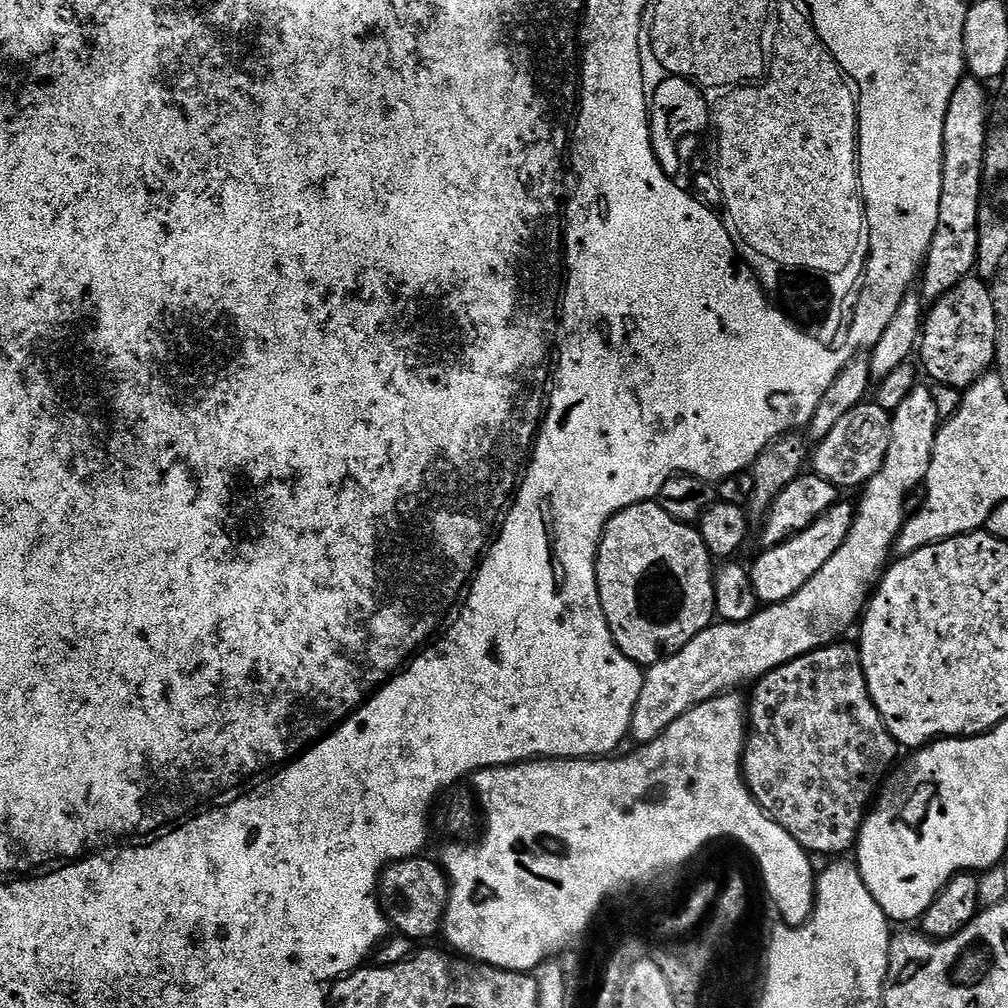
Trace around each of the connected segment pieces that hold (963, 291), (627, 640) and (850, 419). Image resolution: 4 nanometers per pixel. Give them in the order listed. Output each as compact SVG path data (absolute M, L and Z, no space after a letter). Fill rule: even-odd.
M966 278L961 284L954 286L952 292L946 293L941 300L935 301L927 309L926 323L919 338L918 357L920 356L921 360L919 363L922 368L924 363L930 379L937 380L948 388L967 390L995 365L995 332L994 302L989 285L980 278Z
M660 502L635 504L612 517L596 552L600 601L616 648L641 666L651 666L682 650L682 646L706 630L716 616L713 555L691 523L675 520L663 503L656 503Z
M874 402L860 404L846 418L841 418L838 426L826 434L824 440L815 445L815 475L826 478L826 482L836 485L837 489L856 488L868 483L882 466L886 450L890 450L890 430L892 418L890 413L882 410Z

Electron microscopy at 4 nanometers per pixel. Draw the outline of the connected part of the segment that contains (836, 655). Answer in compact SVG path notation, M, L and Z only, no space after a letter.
M844 643L808 652L767 672L755 681L752 701L749 699L746 704L742 775L748 793L771 820L778 822L790 838L802 845L805 852L832 856L828 858L839 857L836 856L839 852L853 851L865 815L882 781L897 763L898 751L896 739L889 734L868 693L860 649Z

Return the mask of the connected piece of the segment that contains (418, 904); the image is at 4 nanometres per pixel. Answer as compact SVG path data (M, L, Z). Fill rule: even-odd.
M423 855L410 856L406 860L395 860L380 874L378 899L380 909L389 925L399 935L412 941L428 940L441 931L444 911L448 908L450 881L441 865L432 860L423 860Z

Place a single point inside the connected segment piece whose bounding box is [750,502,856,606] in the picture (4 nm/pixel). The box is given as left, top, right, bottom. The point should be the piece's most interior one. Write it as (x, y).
(781, 571)

